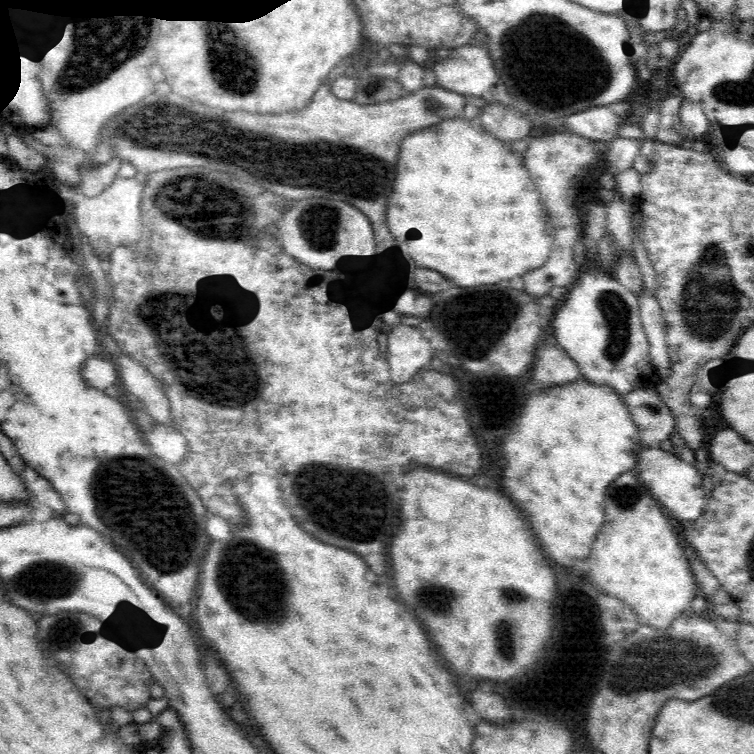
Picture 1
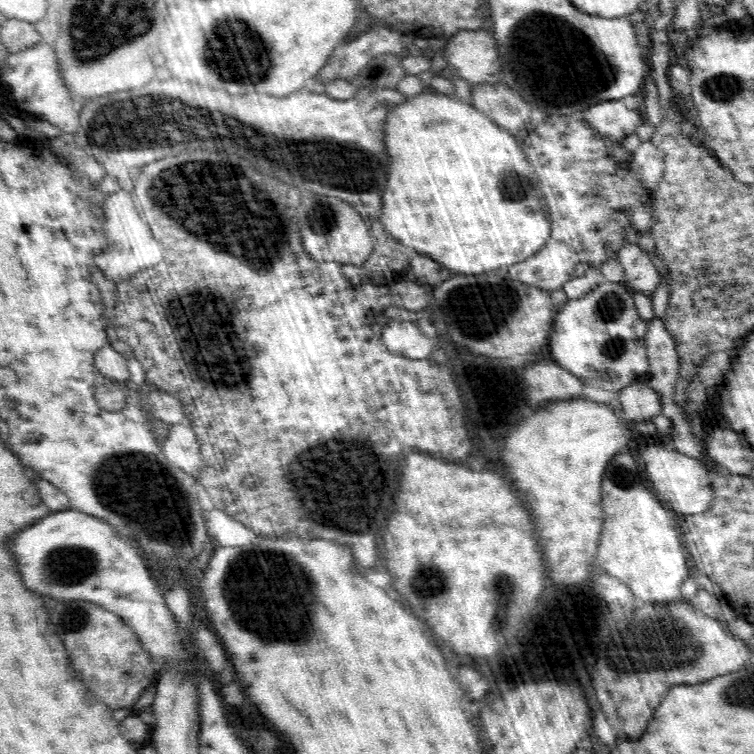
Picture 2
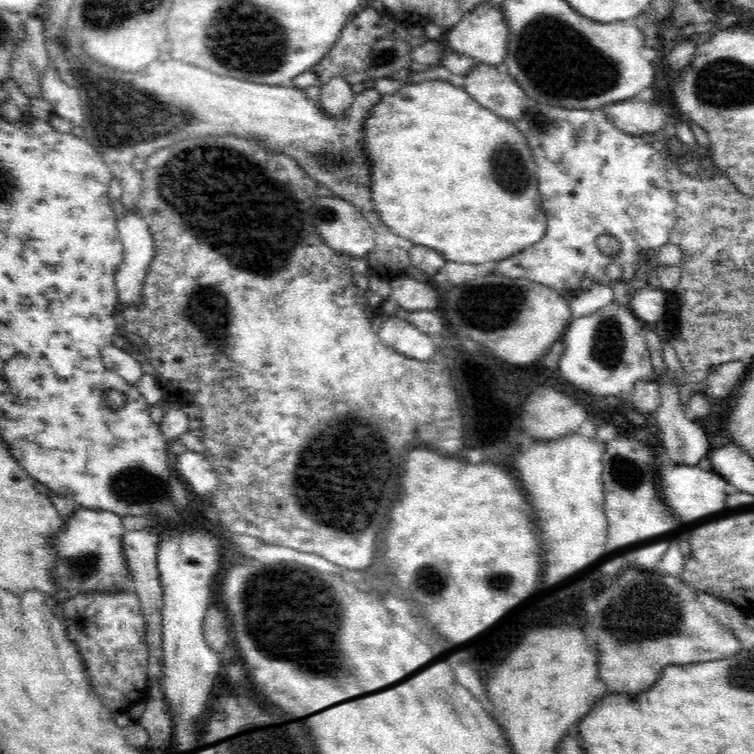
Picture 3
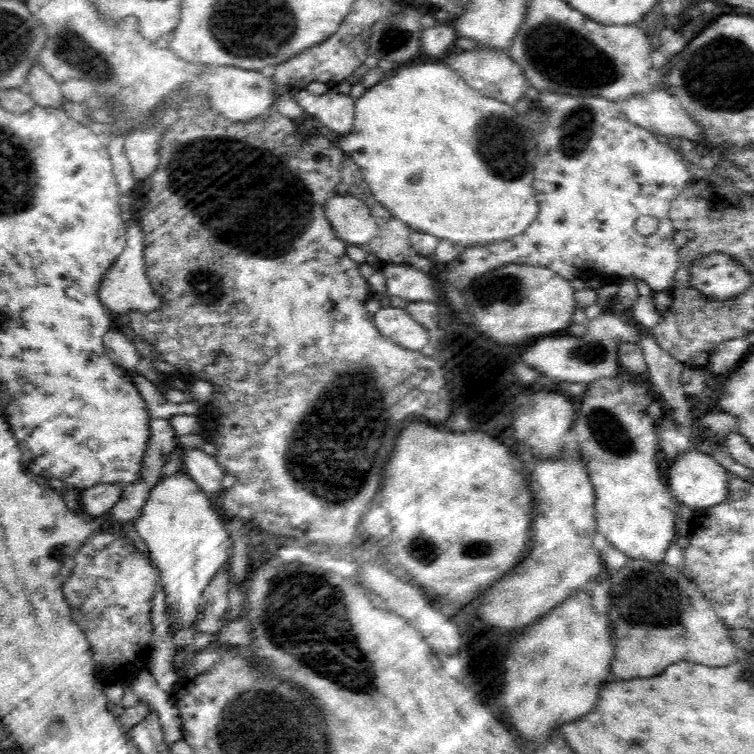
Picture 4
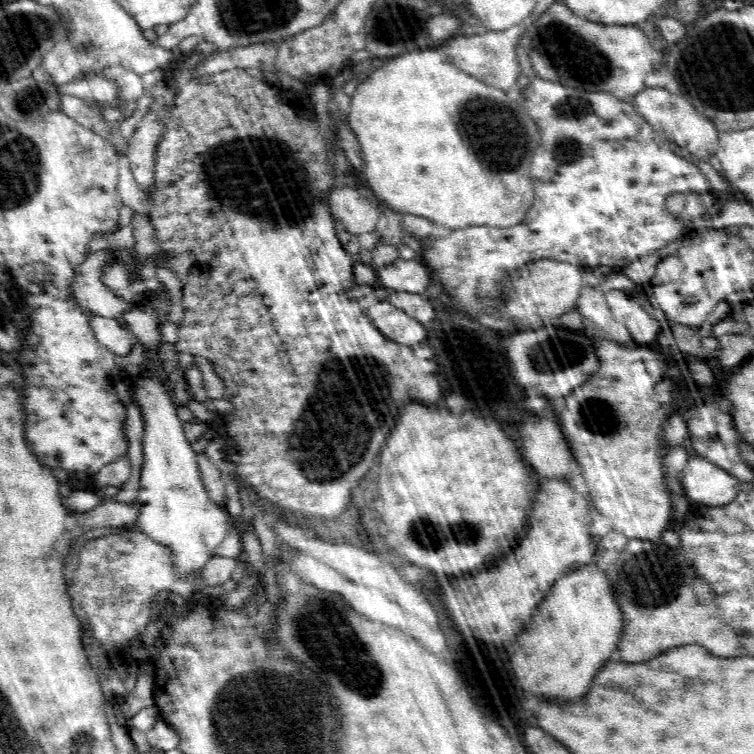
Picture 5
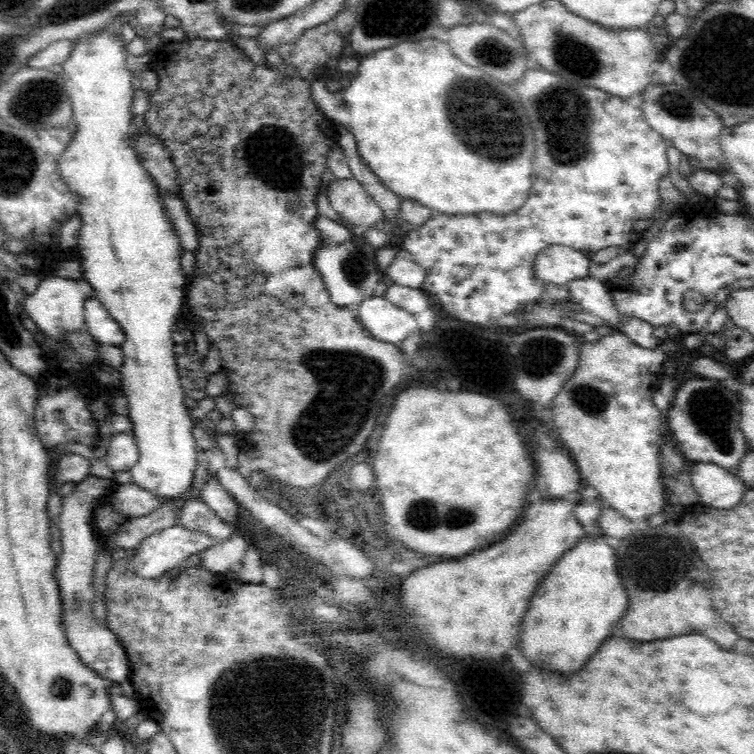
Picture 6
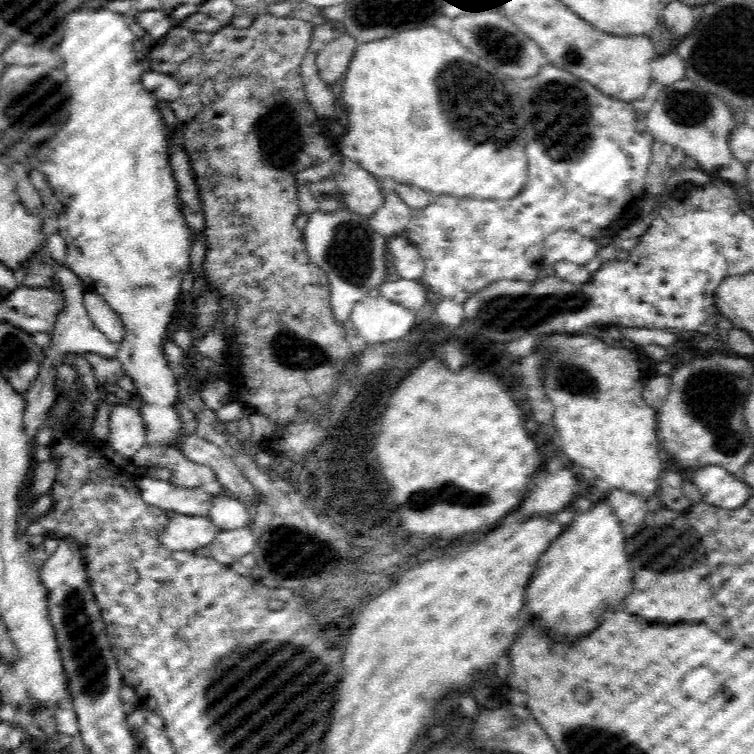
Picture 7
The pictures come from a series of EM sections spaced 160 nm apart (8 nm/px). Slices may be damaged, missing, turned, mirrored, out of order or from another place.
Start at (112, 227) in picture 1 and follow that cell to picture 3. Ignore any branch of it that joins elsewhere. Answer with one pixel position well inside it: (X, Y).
(135, 233)

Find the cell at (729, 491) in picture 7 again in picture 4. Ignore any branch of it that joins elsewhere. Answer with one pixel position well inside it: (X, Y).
(696, 479)

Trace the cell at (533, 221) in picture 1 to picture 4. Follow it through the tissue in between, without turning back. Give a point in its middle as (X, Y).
(443, 160)

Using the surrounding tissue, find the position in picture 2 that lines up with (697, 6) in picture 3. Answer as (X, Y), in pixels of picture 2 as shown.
(696, 5)

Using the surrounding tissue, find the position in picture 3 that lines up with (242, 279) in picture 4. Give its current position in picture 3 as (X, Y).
(243, 282)

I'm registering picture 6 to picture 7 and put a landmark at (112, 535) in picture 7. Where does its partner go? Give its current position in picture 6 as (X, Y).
(112, 535)

